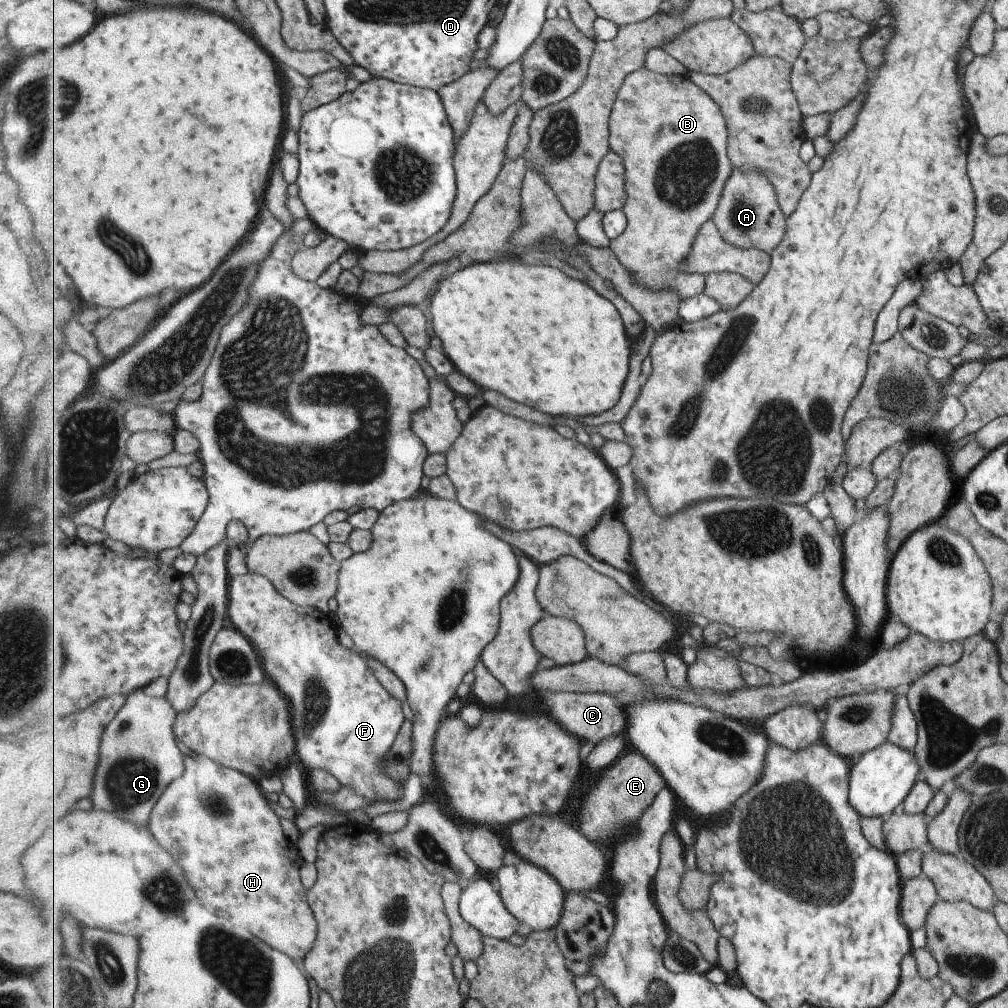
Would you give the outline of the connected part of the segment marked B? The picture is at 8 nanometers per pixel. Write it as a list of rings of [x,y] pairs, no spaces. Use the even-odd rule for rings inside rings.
[[[643,67],[641,70],[635,71],[627,76],[624,85],[619,91],[618,99],[615,101],[610,120],[610,147],[619,154],[619,156],[623,157],[624,165],[626,166],[628,201],[623,211],[627,215],[628,225],[621,236],[610,240],[610,247],[619,257],[619,260],[636,276],[638,283],[655,290],[667,289],[668,291],[679,291],[682,299],[690,299],[691,296],[697,296],[697,294],[704,292],[706,275],[701,273],[687,273],[682,270],[682,264],[686,263],[686,260],[689,259],[689,253],[691,252],[691,248],[693,248],[693,242],[695,242],[697,232],[701,230],[701,226],[703,226],[707,220],[714,218],[715,211],[718,210],[719,203],[726,190],[727,181],[731,178],[735,170],[728,153],[729,140],[730,136],[726,116],[723,114],[719,104],[717,104],[710,93],[705,92],[700,86],[691,82],[687,76],[662,75],[653,72],[647,67]]]

